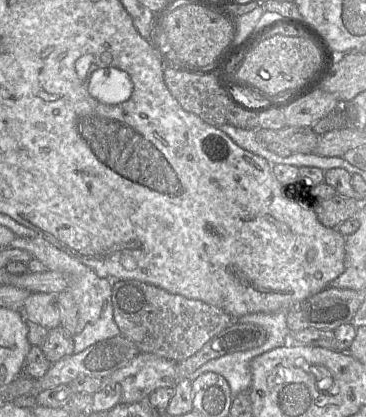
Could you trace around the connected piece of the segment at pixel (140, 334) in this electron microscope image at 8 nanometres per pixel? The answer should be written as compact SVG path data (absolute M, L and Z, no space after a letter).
M112 280L113 317L120 335L132 341L143 353L152 353L180 362L198 352L212 337L230 326L235 318L224 310L201 300L173 294L153 284L138 280Z

